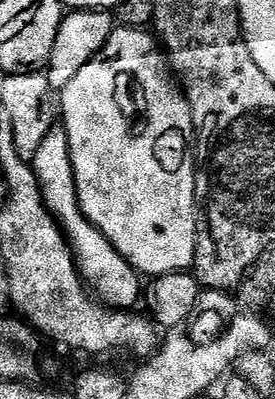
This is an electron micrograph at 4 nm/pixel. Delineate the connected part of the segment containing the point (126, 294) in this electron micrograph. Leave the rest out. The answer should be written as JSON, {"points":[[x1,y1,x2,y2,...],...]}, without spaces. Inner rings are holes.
{"points":[[51,127,41,142,36,156,32,161,32,170,38,186,41,188,42,201,46,210,55,219,55,223,61,227,67,243,75,257,77,265,86,268,86,276,93,288,102,298,101,303,109,309,126,312,132,307,140,296,141,277,129,262,118,253,108,239,103,236,101,230,87,220,82,213,75,188,74,169,71,166,70,145,67,140,65,127]]}

